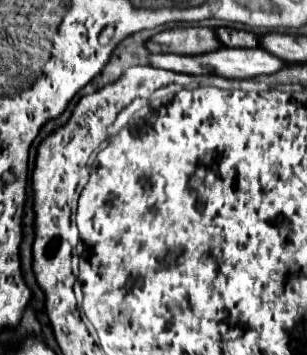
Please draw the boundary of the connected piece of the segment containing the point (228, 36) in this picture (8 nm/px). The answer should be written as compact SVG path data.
M215 28L215 34L223 46L233 46L233 48L257 48L257 34L245 32L245 30L235 30L235 28Z

